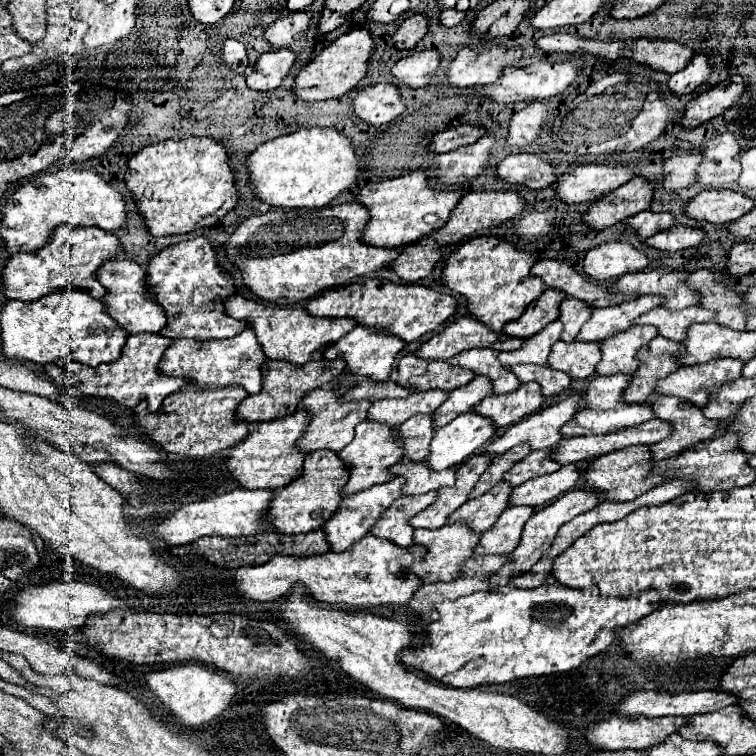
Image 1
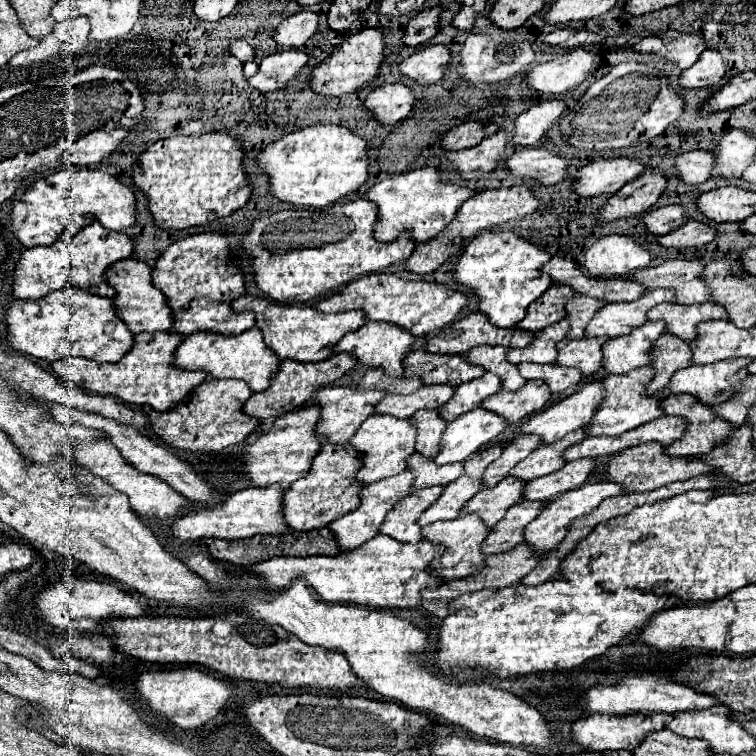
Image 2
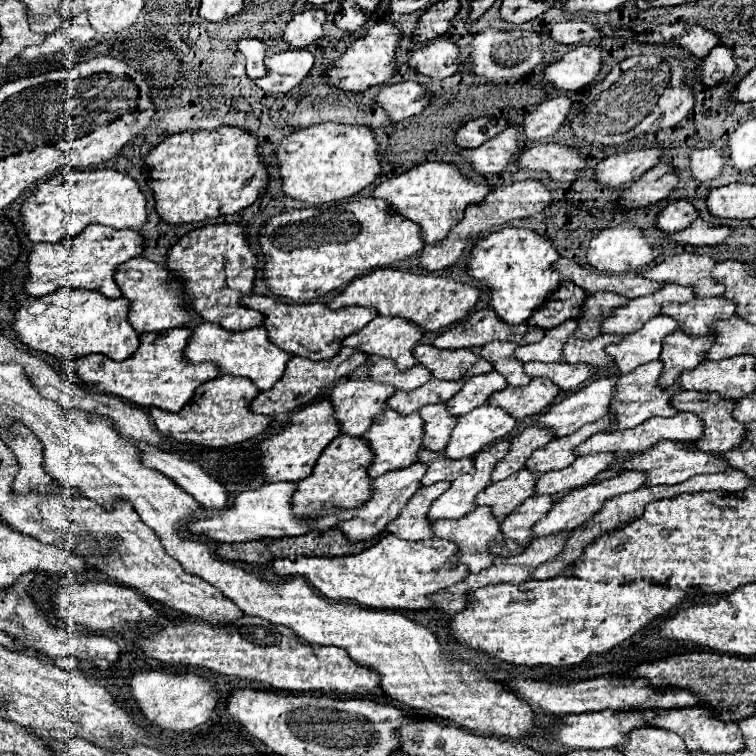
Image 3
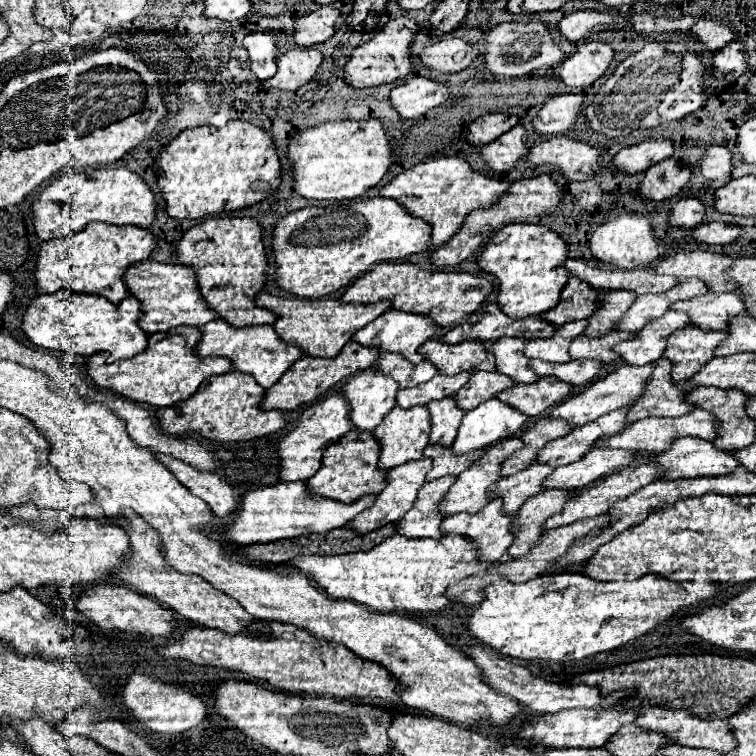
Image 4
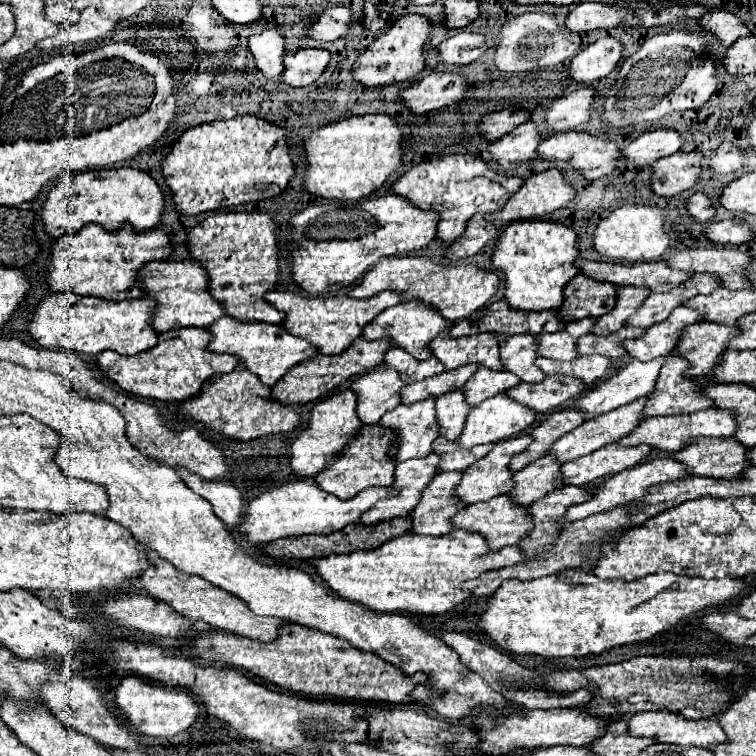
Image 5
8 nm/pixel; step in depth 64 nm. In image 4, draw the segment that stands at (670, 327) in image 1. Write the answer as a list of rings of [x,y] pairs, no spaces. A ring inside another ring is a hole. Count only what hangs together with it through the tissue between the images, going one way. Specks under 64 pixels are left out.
[[[708,292],[704,296],[676,302],[672,308],[688,312],[688,316],[692,316],[692,324],[716,330],[728,328],[730,318],[746,312],[744,294],[740,292]]]

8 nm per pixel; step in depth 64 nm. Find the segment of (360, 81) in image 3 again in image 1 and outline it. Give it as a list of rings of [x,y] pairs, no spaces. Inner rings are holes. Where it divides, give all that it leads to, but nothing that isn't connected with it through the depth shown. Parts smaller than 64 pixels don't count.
[[[354,28],[352,32],[334,40],[324,48],[302,72],[296,76],[294,90],[302,100],[328,100],[344,96],[354,90],[354,86],[366,76],[370,66],[370,56],[374,54],[374,38],[366,28]]]

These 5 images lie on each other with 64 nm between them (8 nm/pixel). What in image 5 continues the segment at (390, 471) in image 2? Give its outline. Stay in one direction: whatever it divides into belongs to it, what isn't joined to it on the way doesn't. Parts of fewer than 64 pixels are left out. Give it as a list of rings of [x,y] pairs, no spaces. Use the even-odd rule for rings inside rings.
[[[436,396],[426,400],[398,406],[386,412],[380,420],[386,428],[396,428],[400,436],[400,448],[396,450],[396,460],[424,458],[432,452],[432,444],[440,434],[436,420]]]

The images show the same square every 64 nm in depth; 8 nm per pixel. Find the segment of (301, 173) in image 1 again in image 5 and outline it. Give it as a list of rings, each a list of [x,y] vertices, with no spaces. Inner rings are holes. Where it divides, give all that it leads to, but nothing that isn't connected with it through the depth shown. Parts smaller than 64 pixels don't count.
[[[362,114],[362,116],[344,118],[340,122],[332,122],[304,138],[306,166],[308,166],[308,172],[304,178],[304,188],[316,196],[336,198],[336,200],[366,198],[366,196],[378,192],[390,174],[404,168],[402,144],[404,144],[402,124],[396,122],[396,116],[392,116],[392,114]]]

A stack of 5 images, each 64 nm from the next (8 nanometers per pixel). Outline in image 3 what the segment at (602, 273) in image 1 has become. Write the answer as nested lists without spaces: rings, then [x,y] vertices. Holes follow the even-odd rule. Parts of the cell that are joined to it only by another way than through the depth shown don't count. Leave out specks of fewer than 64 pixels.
[[[622,222],[614,228],[604,228],[600,230],[592,240],[588,248],[588,264],[594,266],[600,272],[608,274],[622,274],[622,272],[638,272],[636,268],[648,266],[654,262],[654,248],[648,244],[642,228],[636,228],[634,224]]]

